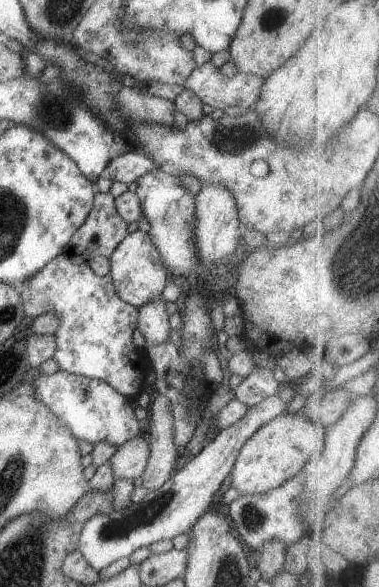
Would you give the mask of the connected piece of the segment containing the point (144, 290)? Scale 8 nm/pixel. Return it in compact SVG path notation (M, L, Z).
M140 230L130 233L120 241L109 258L109 272L118 296L137 309L162 297L162 290L166 288L168 280L171 280L158 247L153 243L149 233Z

